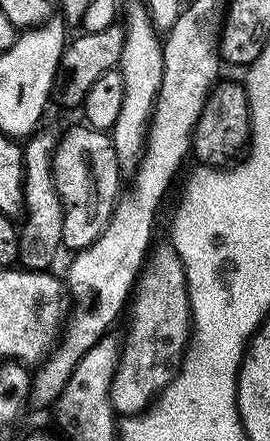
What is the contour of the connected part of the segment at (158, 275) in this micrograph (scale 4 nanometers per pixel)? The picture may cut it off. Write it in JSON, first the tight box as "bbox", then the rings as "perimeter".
{"bbox":[110,240,193,416],"perimeter":[[[164,240],[164,243],[160,247],[158,246],[151,251],[134,287],[134,293],[131,295],[130,314],[132,310],[132,319],[128,322],[128,331],[125,332],[124,338],[122,337],[120,362],[116,365],[116,371],[110,384],[112,407],[120,416],[144,413],[152,405],[156,395],[166,389],[180,368],[180,362],[184,358],[184,352],[188,348],[193,332],[186,268],[182,268],[182,260],[173,248],[171,241]]]}

